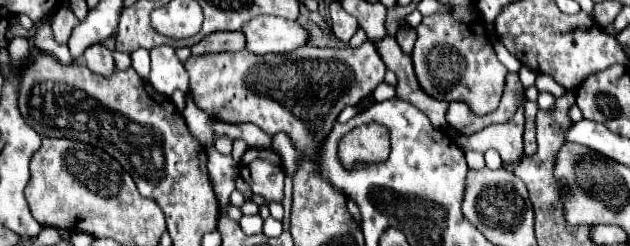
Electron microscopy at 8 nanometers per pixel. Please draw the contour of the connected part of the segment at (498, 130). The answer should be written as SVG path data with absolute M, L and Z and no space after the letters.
M518 107L516 115L502 125L488 125L486 129L474 135L458 135L454 143L462 151L486 151L496 149L502 155L504 163L520 161L524 155L522 149L522 131L524 131L524 107Z

